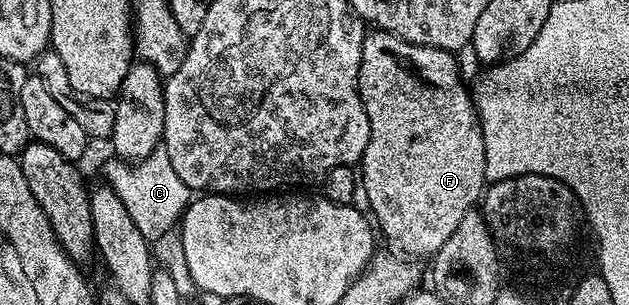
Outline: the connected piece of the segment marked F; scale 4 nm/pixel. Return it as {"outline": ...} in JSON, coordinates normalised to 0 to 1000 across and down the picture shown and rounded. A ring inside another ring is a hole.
{"outline":[[[601,98],[585,102],[579,115],[574,230],[571,233],[571,318],[580,348],[580,374],[587,387],[587,479],[580,479],[580,505],[574,528],[574,630],[579,646],[583,639],[583,669],[590,679],[591,695],[588,705],[593,711],[601,757],[609,757],[622,784],[620,810],[630,830],[647,846],[690,843],[692,830],[701,820],[701,807],[707,807],[707,793],[714,793],[714,780],[720,770],[720,754],[727,754],[733,715],[739,715],[739,702],[763,666],[771,607],[776,600],[771,570],[771,452],[762,410],[762,374],[755,364],[755,334],[744,279],[741,289],[736,272],[739,262],[730,233],[730,203],[722,170],[644,138],[625,111]]]}

